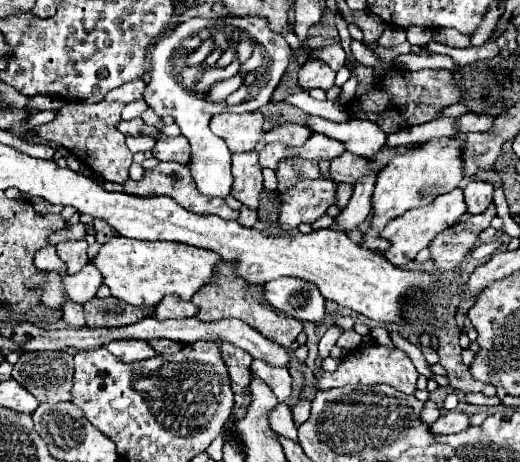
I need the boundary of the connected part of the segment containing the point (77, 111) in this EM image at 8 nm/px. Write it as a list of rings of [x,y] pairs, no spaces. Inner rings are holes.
[[[133,80],[127,82],[125,86],[113,90],[103,102],[99,104],[85,104],[85,102],[75,102],[75,104],[65,104],[59,114],[55,116],[53,122],[37,126],[37,136],[43,140],[53,140],[59,146],[67,148],[73,156],[77,156],[81,162],[91,166],[97,174],[101,174],[109,182],[125,182],[129,178],[129,166],[131,166],[131,152],[125,144],[125,136],[115,128],[115,124],[121,120],[121,110],[125,108],[125,98],[127,104],[141,98],[145,90],[143,80]]]

